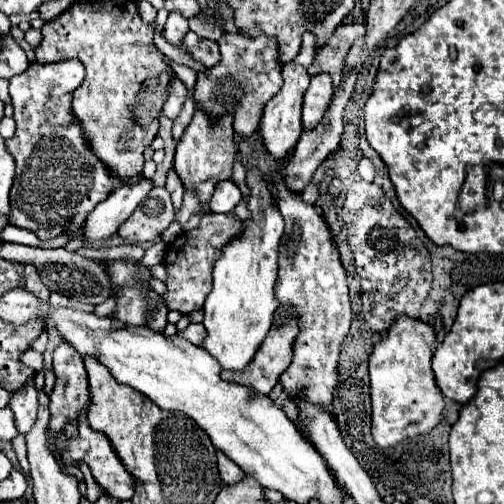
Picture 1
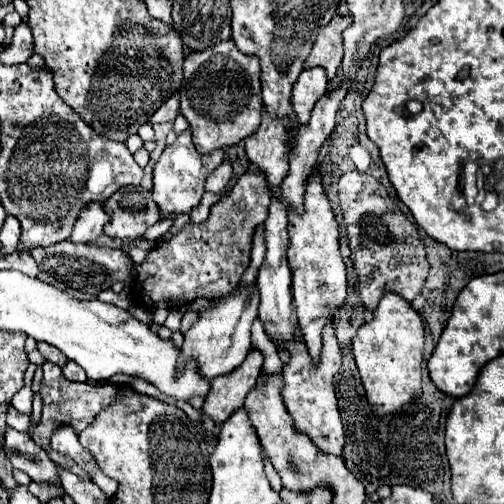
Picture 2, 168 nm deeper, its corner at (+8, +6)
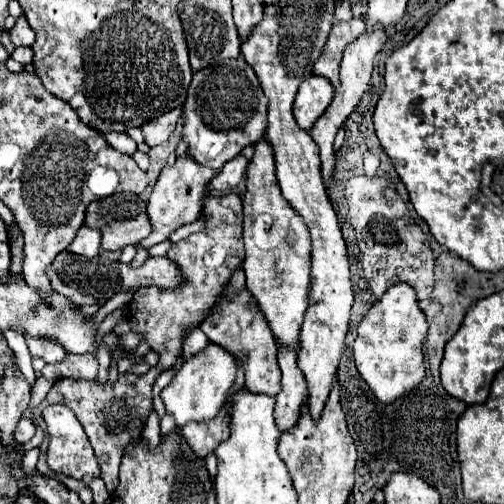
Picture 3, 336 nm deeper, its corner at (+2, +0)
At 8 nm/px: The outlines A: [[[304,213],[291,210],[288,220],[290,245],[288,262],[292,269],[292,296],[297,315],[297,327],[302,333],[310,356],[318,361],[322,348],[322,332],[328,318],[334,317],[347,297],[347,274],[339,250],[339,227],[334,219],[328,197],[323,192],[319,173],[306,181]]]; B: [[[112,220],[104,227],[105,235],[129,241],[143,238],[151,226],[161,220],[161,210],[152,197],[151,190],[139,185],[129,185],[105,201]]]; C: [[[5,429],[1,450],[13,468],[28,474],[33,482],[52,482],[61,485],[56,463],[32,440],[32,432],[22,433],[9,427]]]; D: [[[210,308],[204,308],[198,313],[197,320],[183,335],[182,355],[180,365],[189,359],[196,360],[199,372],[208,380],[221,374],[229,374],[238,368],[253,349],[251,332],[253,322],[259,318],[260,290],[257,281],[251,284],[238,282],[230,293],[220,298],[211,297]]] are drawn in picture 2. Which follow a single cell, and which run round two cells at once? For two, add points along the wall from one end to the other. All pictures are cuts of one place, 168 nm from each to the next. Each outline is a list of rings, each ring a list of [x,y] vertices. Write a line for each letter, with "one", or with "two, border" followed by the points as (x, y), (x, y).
A: one
B: one
C: one
D: one

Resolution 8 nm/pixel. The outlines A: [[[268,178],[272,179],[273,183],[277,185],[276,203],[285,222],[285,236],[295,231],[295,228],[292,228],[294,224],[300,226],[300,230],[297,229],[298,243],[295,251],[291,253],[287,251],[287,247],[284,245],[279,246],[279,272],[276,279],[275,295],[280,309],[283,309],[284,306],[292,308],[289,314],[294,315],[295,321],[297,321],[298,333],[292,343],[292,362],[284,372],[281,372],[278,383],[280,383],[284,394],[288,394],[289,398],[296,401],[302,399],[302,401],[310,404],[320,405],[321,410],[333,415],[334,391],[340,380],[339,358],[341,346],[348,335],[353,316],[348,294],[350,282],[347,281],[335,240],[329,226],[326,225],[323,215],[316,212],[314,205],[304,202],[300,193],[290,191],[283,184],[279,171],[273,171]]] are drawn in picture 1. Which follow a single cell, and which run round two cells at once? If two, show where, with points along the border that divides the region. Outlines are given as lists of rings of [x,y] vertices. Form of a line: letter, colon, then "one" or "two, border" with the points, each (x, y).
A: one

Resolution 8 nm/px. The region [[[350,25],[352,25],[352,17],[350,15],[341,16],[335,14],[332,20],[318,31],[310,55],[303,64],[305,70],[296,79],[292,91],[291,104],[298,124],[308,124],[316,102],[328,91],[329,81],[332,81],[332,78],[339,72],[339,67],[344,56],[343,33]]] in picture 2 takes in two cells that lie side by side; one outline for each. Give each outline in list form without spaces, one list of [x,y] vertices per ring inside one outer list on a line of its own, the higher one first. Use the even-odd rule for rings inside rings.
[[[335,14],[316,35],[310,55],[306,58],[304,69],[322,67],[326,71],[328,81],[332,81],[339,72],[344,56],[343,33],[352,25],[352,17]]]
[[[322,67],[305,69],[296,79],[291,104],[298,124],[308,124],[318,99],[329,89],[326,71]]]

